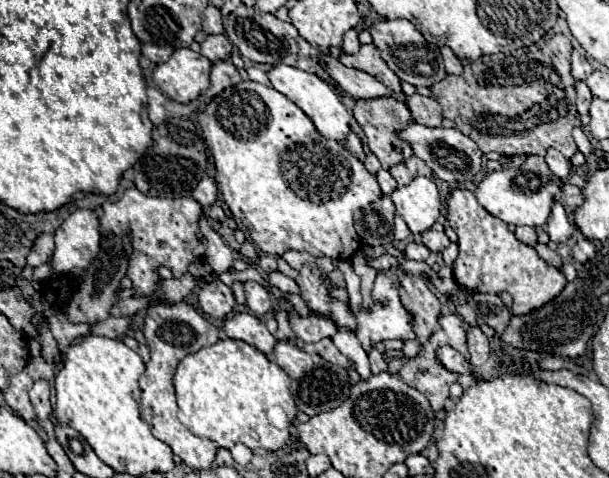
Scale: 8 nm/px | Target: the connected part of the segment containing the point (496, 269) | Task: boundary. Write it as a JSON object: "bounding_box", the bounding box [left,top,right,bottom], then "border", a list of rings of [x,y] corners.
{"bounding_box":[446,190,566,314],"border":[[[454,190],[448,198],[446,220],[450,228],[458,234],[458,258],[454,260],[454,278],[462,288],[480,294],[502,294],[510,292],[512,296],[512,312],[528,314],[544,306],[548,300],[558,296],[566,286],[566,276],[546,264],[538,252],[516,240],[516,236],[508,230],[500,218],[488,214],[480,202],[476,200],[474,190]]]}

